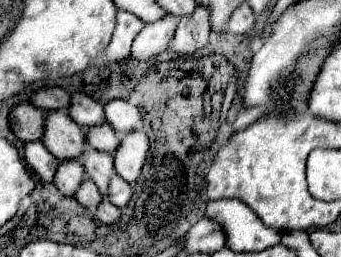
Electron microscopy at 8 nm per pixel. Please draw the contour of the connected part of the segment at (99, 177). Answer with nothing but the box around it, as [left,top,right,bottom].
[81,148,115,196]

